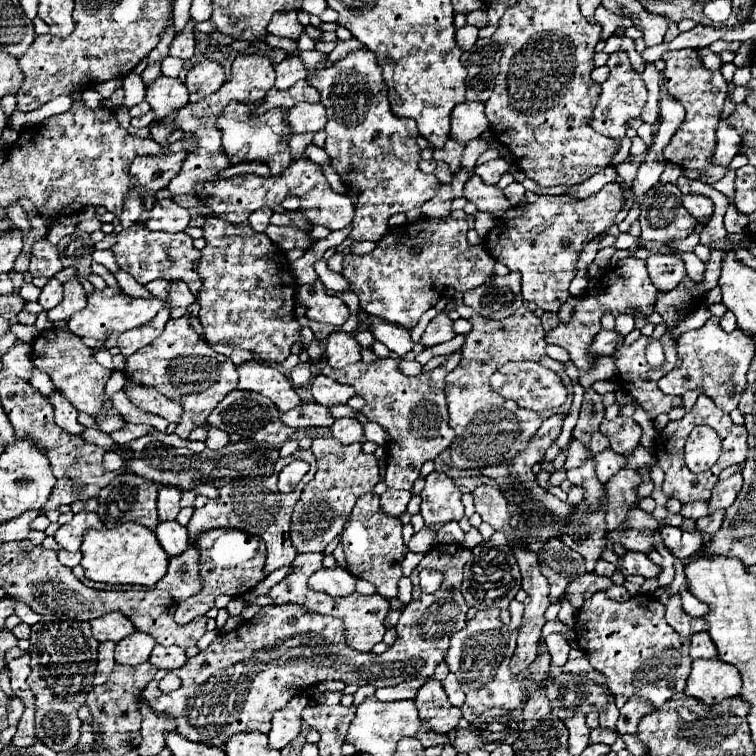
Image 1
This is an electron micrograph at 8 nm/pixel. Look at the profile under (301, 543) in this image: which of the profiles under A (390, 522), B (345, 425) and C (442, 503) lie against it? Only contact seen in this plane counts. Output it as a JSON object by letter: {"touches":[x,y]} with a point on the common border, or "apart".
{"A":{"touches":[351,511]},"B":{"touches":[344,443]},"C":"apart"}

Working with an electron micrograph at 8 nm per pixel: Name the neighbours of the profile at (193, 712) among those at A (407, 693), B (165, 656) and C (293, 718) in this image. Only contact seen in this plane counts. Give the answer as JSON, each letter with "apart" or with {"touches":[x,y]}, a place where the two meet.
{"A":{"touches":[401,682]},"B":{"touches":[175,668]},"C":{"touches":[281,707]}}

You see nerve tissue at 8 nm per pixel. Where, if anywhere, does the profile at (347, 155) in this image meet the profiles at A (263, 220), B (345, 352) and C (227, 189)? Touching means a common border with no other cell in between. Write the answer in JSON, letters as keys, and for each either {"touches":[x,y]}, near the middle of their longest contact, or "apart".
{"A":"apart","B":"apart","C":{"touches":[353,214]}}

